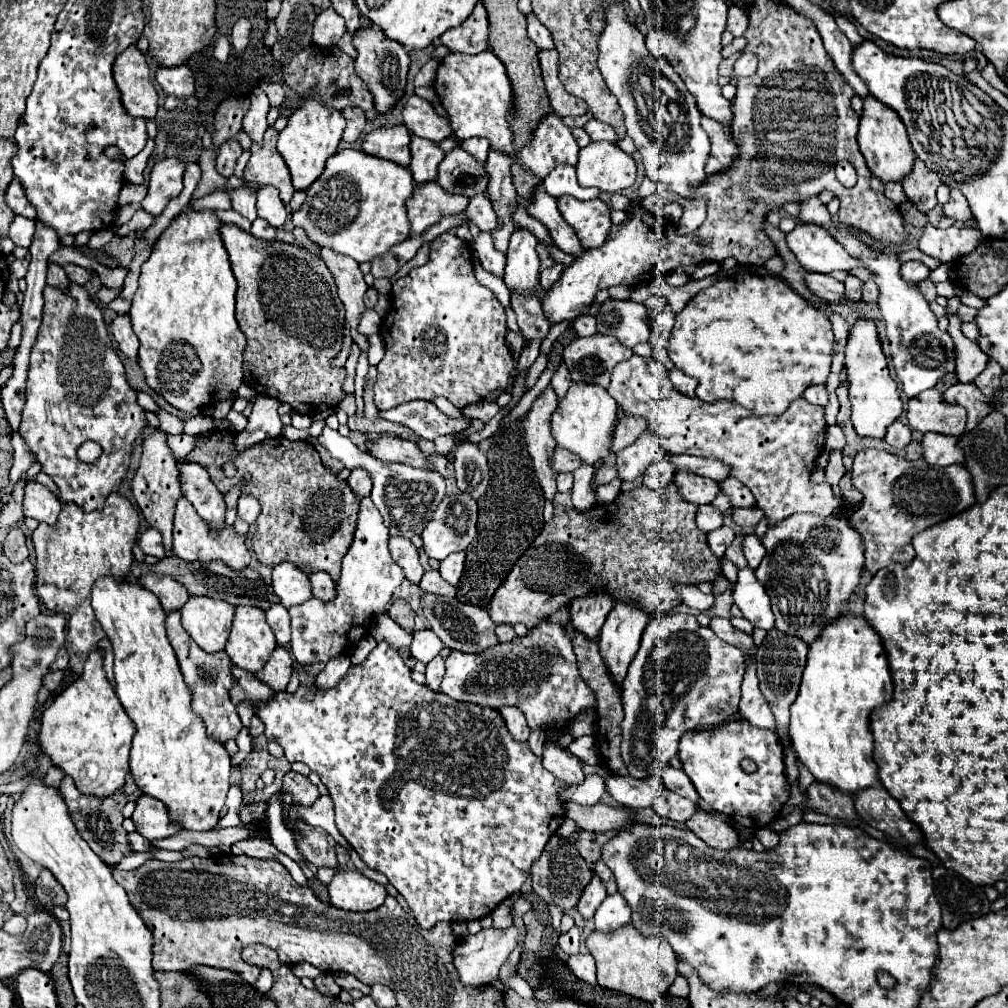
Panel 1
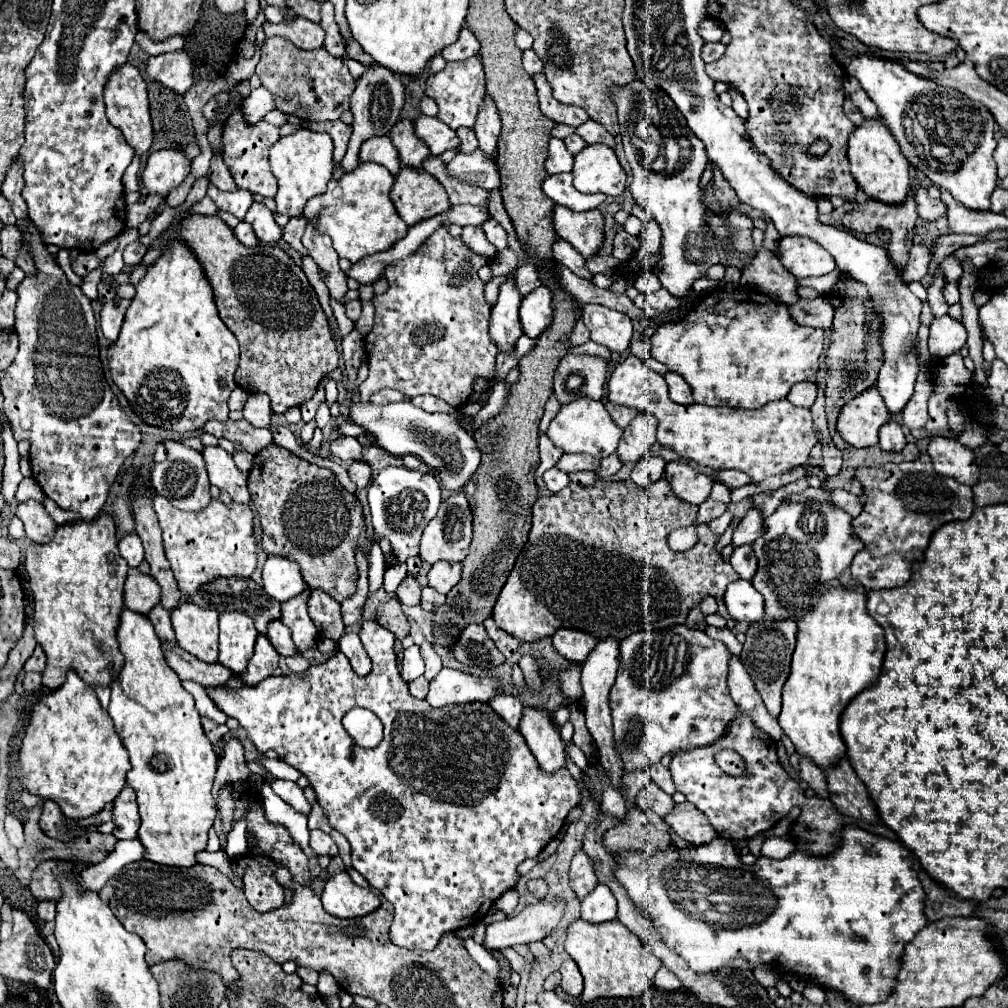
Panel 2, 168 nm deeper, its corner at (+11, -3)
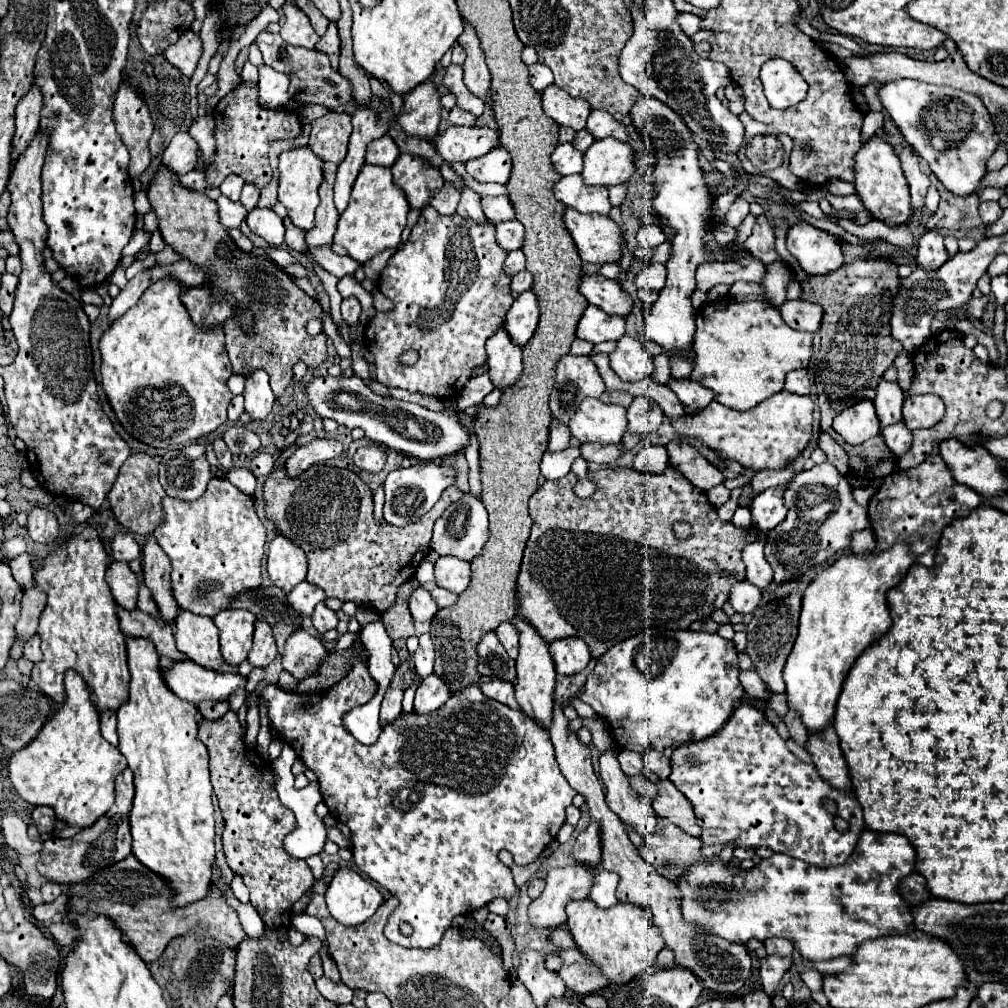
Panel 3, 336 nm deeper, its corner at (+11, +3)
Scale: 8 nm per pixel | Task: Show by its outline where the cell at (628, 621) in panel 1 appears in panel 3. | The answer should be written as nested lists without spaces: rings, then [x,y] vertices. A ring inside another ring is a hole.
[[[618,750],[600,756],[600,776],[606,784],[608,808],[622,820],[622,824],[636,830],[642,838],[654,834],[656,814],[652,810],[652,800],[630,788],[628,776],[622,772],[618,762]]]

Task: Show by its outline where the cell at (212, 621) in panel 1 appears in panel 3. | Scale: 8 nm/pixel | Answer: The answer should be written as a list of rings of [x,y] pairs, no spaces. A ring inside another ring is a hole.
[[[180,610],[174,628],[176,646],[188,656],[188,660],[216,672],[220,670],[224,658],[220,654],[218,630],[212,618],[202,618],[192,612]]]

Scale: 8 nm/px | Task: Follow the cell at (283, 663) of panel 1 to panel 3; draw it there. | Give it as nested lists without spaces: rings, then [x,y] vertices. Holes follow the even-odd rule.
[[[256,620],[256,630],[254,630],[254,646],[248,654],[248,660],[254,666],[268,666],[274,658],[278,656],[276,650],[276,640],[272,634],[272,628],[268,628],[266,620]]]

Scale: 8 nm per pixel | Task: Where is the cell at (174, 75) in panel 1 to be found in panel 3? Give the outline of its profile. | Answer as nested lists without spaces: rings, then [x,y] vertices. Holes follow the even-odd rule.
[[[188,30],[186,34],[182,34],[178,38],[178,42],[174,42],[164,56],[168,58],[168,62],[172,62],[182,74],[192,76],[196,70],[196,64],[202,56],[202,40],[198,34],[194,34],[192,30]]]

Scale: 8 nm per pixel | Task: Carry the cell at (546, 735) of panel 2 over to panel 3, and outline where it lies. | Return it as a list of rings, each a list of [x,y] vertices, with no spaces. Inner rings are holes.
[[[516,616],[514,620],[516,630],[520,632],[520,652],[516,658],[516,670],[518,670],[518,678],[514,684],[516,690],[516,700],[520,704],[520,710],[524,714],[528,714],[530,718],[534,718],[538,724],[542,724],[544,728],[550,728],[552,722],[552,708],[554,708],[554,682],[556,682],[556,670],[554,670],[554,662],[548,650],[548,642],[544,642],[540,638],[540,634],[534,630],[532,624],[528,624],[528,620]]]

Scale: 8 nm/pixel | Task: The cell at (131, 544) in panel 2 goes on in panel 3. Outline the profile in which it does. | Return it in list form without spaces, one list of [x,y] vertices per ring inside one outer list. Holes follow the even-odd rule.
[[[120,532],[112,538],[112,558],[114,560],[124,560],[124,562],[130,562],[134,558],[138,558],[140,554],[140,546],[136,544],[134,536],[128,534],[128,532]]]

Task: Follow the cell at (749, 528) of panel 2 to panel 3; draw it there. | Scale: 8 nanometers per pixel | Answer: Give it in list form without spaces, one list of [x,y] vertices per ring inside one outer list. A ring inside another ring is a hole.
[[[772,488],[772,490],[764,490],[760,496],[752,500],[750,506],[752,524],[758,530],[772,530],[786,518],[788,508],[784,506],[782,494],[784,494],[782,488]]]

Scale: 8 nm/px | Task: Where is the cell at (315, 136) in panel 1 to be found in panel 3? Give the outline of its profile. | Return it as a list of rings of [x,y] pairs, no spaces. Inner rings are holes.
[[[308,146],[306,148],[296,148],[296,150],[280,154],[278,170],[280,170],[280,186],[278,186],[280,204],[284,204],[284,208],[288,210],[290,220],[296,228],[300,228],[304,232],[312,230],[314,212],[320,204],[318,186],[322,182],[322,160]]]

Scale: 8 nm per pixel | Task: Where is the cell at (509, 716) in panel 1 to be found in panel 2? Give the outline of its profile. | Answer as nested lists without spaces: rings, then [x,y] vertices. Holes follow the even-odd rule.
[[[496,696],[494,700],[490,700],[494,712],[512,728],[518,728],[520,716],[522,716],[522,702],[516,696]]]

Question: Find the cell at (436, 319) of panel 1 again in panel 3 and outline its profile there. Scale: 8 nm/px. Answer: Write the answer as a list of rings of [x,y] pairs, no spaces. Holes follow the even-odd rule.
[[[426,206],[418,224],[412,228],[410,240],[388,260],[378,280],[378,290],[394,302],[394,310],[378,312],[366,326],[364,344],[376,358],[376,380],[386,386],[406,388],[440,400],[456,398],[472,370],[486,362],[484,344],[500,328],[514,302],[510,296],[512,276],[504,272],[506,256],[508,252],[500,250],[496,242],[492,222],[464,222],[456,212],[442,216],[432,206]],[[406,350],[418,352],[418,362],[414,366],[402,366],[398,362],[398,356]]]

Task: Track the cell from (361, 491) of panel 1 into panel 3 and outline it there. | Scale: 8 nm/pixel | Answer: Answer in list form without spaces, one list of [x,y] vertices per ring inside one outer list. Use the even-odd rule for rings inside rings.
[[[378,444],[362,446],[354,454],[354,464],[362,470],[368,470],[368,472],[380,472],[386,464],[386,450],[380,448]]]

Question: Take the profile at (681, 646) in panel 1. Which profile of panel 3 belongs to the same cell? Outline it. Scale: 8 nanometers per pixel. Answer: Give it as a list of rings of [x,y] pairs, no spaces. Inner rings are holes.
[[[676,630],[660,636],[632,636],[626,642],[612,646],[590,672],[580,700],[590,704],[600,718],[610,724],[612,736],[622,750],[634,750],[644,754],[646,750],[678,748],[694,740],[716,734],[736,704],[744,698],[744,688],[738,680],[740,666],[734,644],[718,634]]]

